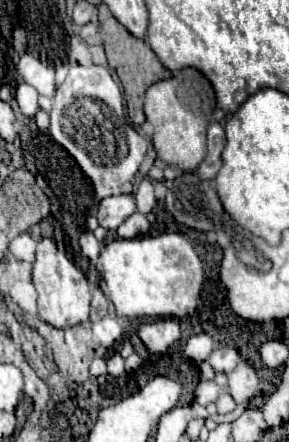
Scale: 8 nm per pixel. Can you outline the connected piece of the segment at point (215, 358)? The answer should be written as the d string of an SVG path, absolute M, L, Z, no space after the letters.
M229 345L217 347L217 349L211 351L211 355L209 355L207 361L211 363L211 367L213 367L215 371L231 373L231 371L235 369L235 365L239 363L239 353L237 353L237 349L233 349L233 347L229 347Z

